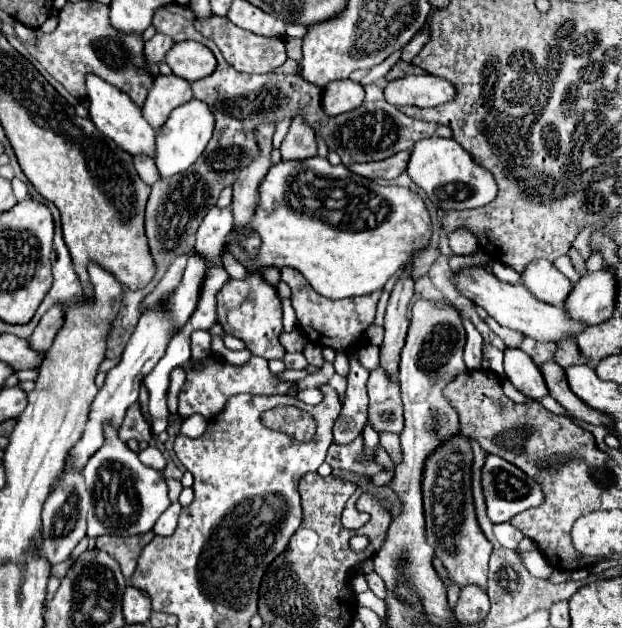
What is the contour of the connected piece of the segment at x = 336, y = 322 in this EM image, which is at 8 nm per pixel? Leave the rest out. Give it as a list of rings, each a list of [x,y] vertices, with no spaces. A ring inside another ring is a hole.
[[[282,268],[280,274],[282,274],[282,282],[286,282],[292,290],[290,294],[292,308],[296,312],[302,332],[310,342],[318,346],[328,346],[336,352],[338,350],[348,352],[352,346],[356,346],[364,330],[374,322],[376,302],[380,292],[372,292],[370,296],[354,296],[350,300],[326,300],[324,296],[318,296],[318,292],[314,292],[310,284],[306,284],[306,280],[302,280],[300,272],[294,272],[292,268]]]

